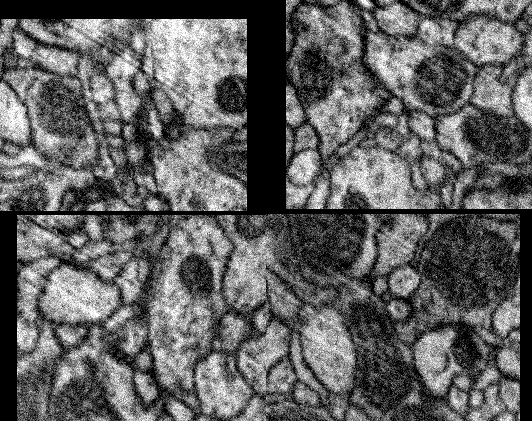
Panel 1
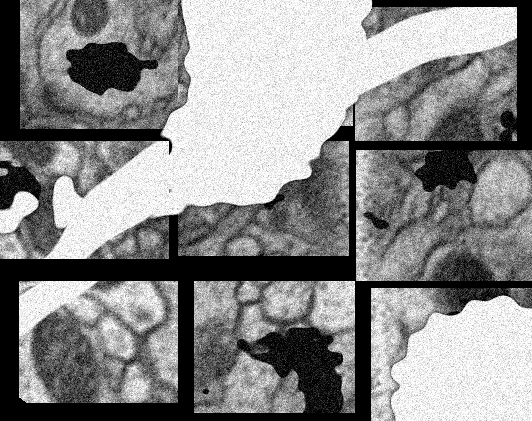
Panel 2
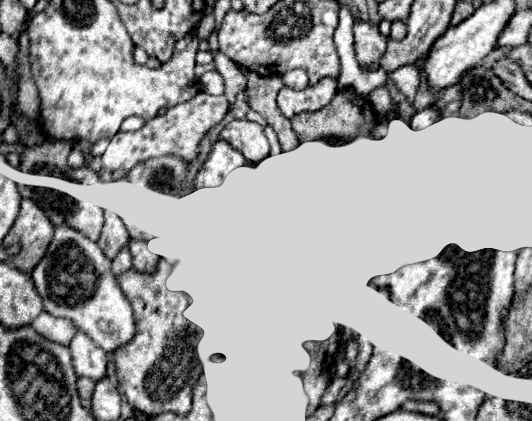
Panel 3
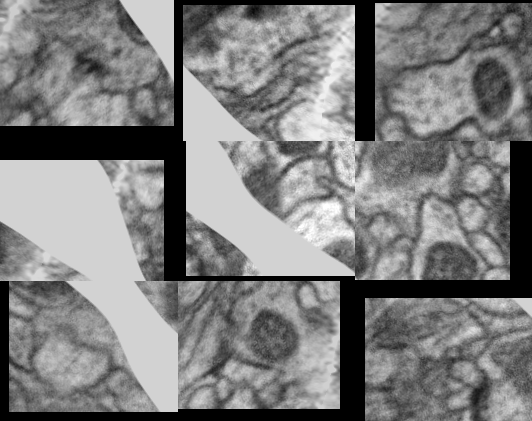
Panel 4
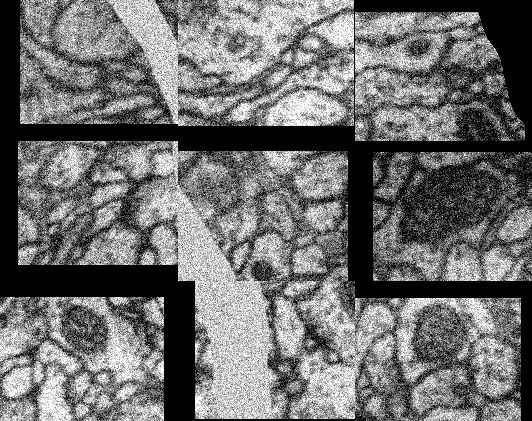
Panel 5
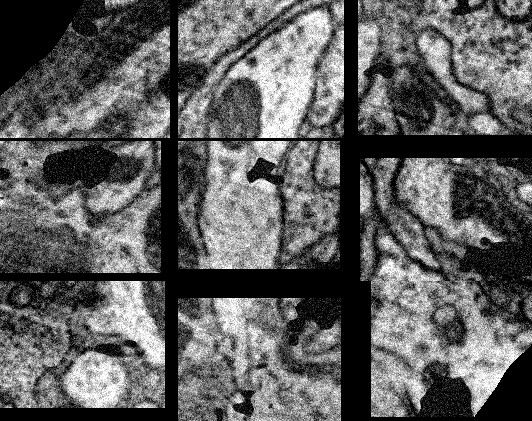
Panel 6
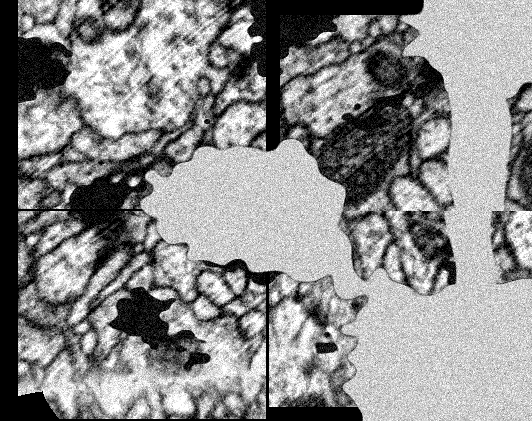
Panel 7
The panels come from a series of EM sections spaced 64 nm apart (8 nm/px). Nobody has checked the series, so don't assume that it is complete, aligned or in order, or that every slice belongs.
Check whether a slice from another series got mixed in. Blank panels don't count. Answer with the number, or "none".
6

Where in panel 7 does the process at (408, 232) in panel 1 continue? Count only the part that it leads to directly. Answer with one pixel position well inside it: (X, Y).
(95, 148)

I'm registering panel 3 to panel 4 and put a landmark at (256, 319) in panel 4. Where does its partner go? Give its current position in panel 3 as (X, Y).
(312, 20)

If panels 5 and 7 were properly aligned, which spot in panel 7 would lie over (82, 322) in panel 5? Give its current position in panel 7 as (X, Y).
(170, 352)

